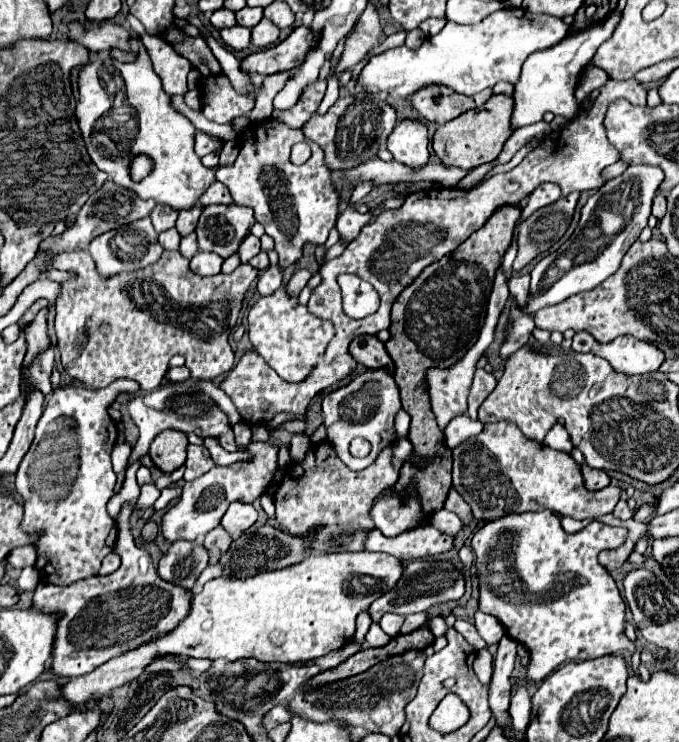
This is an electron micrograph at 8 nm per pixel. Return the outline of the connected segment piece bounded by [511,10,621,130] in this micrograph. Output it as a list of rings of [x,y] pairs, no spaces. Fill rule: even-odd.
[[[613,10],[603,24],[589,28],[587,32],[579,32],[575,36],[569,34],[559,44],[555,44],[543,52],[535,52],[525,60],[521,78],[515,84],[515,94],[513,94],[513,100],[515,100],[513,114],[511,114],[513,130],[541,121],[547,112],[559,114],[567,120],[575,118],[575,114],[579,110],[579,102],[575,98],[575,86],[579,82],[579,74],[583,72],[585,64],[593,58],[599,44],[603,44],[603,40],[607,40],[611,36],[611,32],[615,30],[615,24],[619,22],[619,16],[621,14],[617,10]]]

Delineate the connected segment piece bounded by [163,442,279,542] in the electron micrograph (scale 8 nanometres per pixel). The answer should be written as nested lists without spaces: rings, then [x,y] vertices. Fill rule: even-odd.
[[[249,442],[247,450],[251,452],[251,460],[241,460],[231,466],[213,466],[207,474],[193,482],[185,482],[181,500],[169,508],[169,512],[163,516],[163,536],[171,542],[175,540],[189,540],[193,542],[197,536],[205,536],[209,530],[213,530],[227,506],[231,502],[253,502],[263,492],[267,492],[275,472],[277,472],[277,452],[279,448],[271,442]]]

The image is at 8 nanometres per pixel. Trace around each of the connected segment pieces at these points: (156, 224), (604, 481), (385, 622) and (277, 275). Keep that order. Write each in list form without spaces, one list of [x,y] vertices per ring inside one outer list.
[[[157,204],[151,212],[151,222],[153,222],[153,228],[155,232],[163,232],[163,230],[169,230],[175,226],[175,220],[177,220],[177,212],[173,208],[165,208],[161,204]]]
[[[583,464],[581,472],[583,472],[587,488],[591,488],[591,490],[599,490],[609,484],[609,474],[605,470],[593,470],[593,468],[587,468],[587,464]]]
[[[385,614],[383,618],[381,618],[381,622],[379,622],[379,626],[383,628],[383,632],[385,634],[389,634],[391,638],[393,636],[397,636],[399,632],[401,632],[401,626],[403,626],[403,616],[399,616],[399,614]]]
[[[271,250],[271,252],[267,252],[267,254],[268,257],[271,258],[271,266],[259,276],[259,286],[257,286],[257,290],[259,290],[261,296],[273,294],[273,292],[279,290],[281,284],[283,284],[283,274],[281,274],[281,270],[279,270],[279,266],[277,266],[275,250]]]

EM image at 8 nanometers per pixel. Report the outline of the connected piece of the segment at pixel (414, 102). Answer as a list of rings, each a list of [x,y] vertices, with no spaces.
[[[431,84],[411,94],[411,106],[425,118],[435,124],[445,124],[459,114],[481,108],[491,98],[491,92],[481,92],[475,96],[461,96],[457,92],[449,92],[447,86]]]

